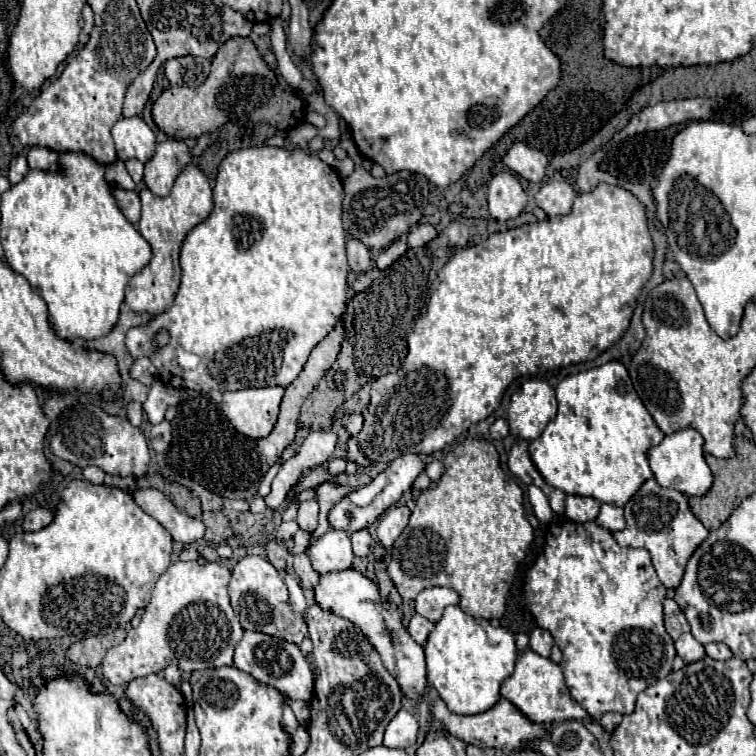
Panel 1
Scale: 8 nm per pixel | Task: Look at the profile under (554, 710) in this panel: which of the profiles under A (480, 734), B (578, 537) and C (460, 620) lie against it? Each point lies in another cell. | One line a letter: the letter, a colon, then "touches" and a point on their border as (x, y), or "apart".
A: touches (524, 713)
B: touches (571, 694)
C: touches (508, 676)

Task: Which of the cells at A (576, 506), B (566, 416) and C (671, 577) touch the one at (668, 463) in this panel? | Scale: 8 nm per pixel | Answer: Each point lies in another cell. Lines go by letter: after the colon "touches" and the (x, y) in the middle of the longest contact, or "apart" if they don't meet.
A: apart
B: touches (648, 459)
C: touches (669, 486)

